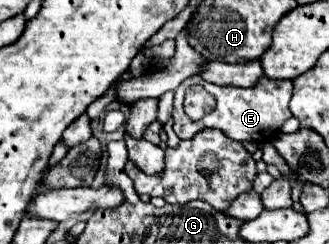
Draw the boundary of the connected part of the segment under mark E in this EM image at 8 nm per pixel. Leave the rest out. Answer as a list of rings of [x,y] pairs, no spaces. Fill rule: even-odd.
[[[191,76],[187,80],[181,82],[181,86],[175,90],[175,106],[173,106],[173,130],[181,140],[193,138],[195,132],[201,132],[205,128],[213,128],[213,130],[221,130],[225,136],[229,136],[231,140],[237,142],[265,142],[267,138],[271,138],[275,132],[279,132],[279,128],[283,126],[285,120],[291,118],[291,110],[289,110],[289,100],[291,100],[291,92],[293,92],[293,84],[291,80],[271,80],[271,78],[261,78],[259,84],[255,88],[237,88],[237,86],[215,86],[205,82],[199,76]],[[191,84],[201,84],[205,86],[207,92],[211,92],[217,98],[217,106],[215,110],[201,118],[201,120],[191,120],[184,112],[183,96],[185,90]]]

